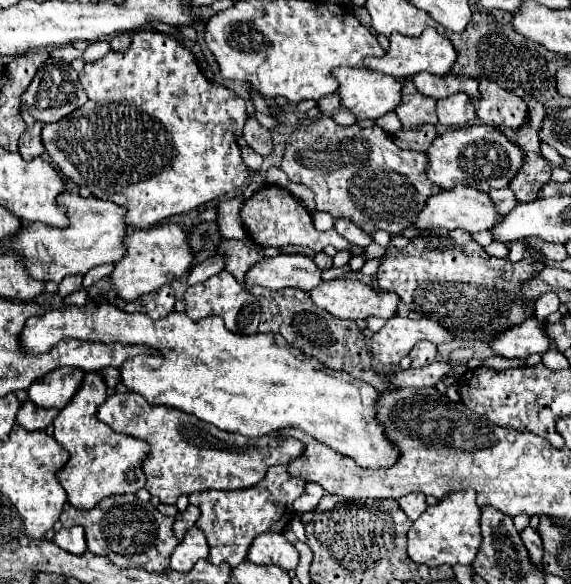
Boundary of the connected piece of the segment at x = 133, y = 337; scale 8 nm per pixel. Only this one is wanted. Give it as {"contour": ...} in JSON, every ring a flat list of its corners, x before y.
{"contour":[[87,303,85,307,63,307,63,309,53,309,41,317,29,317,27,323,25,323,25,329,23,329,23,335,21,335,21,349,25,349,27,353,45,353,49,351,55,343,59,343,61,339,83,339,83,341,99,341,99,343,139,343,139,345,147,345,147,347,153,347,159,351,159,355,139,355,139,357,133,357,129,359,123,367,121,367,121,381,127,385,129,391,133,393,139,393,143,395,149,403,163,403,163,405,169,405,169,407,177,407,181,409,183,413,191,413,195,417,199,417,201,421,207,421,207,423,213,423,215,427,223,429,223,431,231,431,231,433,239,433,239,435,245,435,245,437,263,437,271,431,277,431,277,429,289,429,289,427,297,427,297,429,303,429,305,433,313,435,317,441,333,447,335,451,343,453,343,455,349,455,357,461,359,467,365,467,365,469,389,469,393,467,393,463,397,463,399,459,399,447,395,443,391,443,385,435,385,427,381,425,381,421,377,419,377,399,379,399,379,391,373,389,373,385,361,381,361,379,355,379,351,377,349,373,345,371,333,371,333,369,325,369,325,365,321,365,321,361,313,361,311,357,305,357,299,349,293,349,291,351,291,345,279,335,279,333,255,333,255,335,235,335,235,333,229,333,221,321,221,317,205,317,201,321,193,321,189,319,185,313,169,313,165,319,159,319,159,321,153,321,151,317,147,317,145,313,125,313,121,309,117,309,115,305,109,305,109,303,103,303,101,307,95,307,91,303]]}

